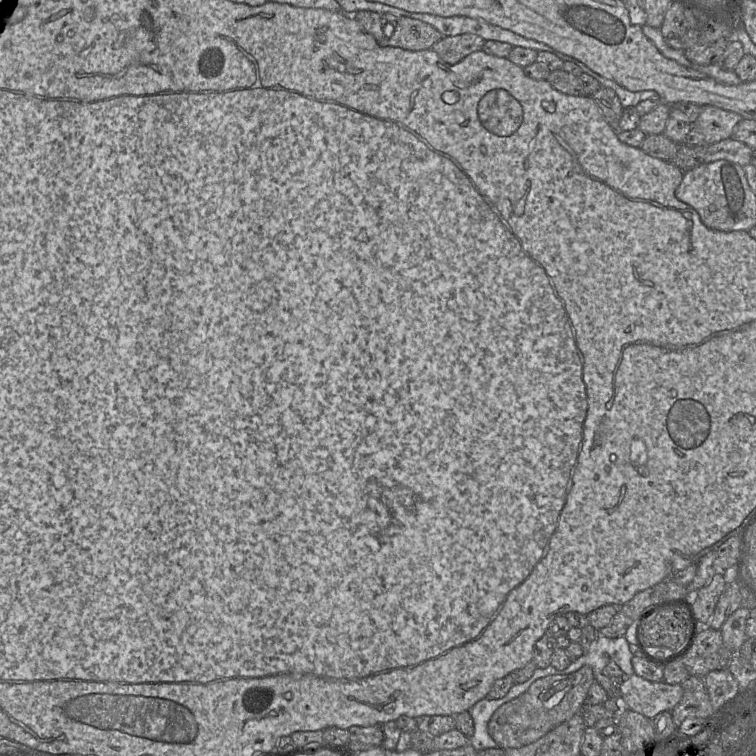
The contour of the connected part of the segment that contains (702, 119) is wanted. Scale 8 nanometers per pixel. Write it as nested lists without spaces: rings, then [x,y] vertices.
[[[715,106],[702,107],[702,111],[692,126],[697,126],[705,137],[707,145],[730,138],[734,129],[742,120],[737,113]]]

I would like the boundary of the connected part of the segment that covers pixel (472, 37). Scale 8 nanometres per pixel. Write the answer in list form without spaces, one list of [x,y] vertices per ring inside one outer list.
[[[475,34],[443,37],[432,50],[448,65],[455,65],[468,55],[482,50],[485,40]]]

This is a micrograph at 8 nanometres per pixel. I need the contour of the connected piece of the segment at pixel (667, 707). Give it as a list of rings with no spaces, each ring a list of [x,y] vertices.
[[[638,675],[625,676],[620,686],[622,705],[653,719],[659,713],[671,711],[683,696],[682,683],[654,682]]]

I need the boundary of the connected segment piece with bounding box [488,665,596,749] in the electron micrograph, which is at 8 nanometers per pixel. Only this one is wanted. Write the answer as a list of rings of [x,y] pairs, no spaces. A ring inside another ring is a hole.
[[[588,665],[569,674],[554,674],[537,679],[524,693],[493,713],[488,722],[488,733],[503,749],[519,748],[535,742],[554,727],[580,713],[586,703],[588,690],[595,681],[594,671]]]

